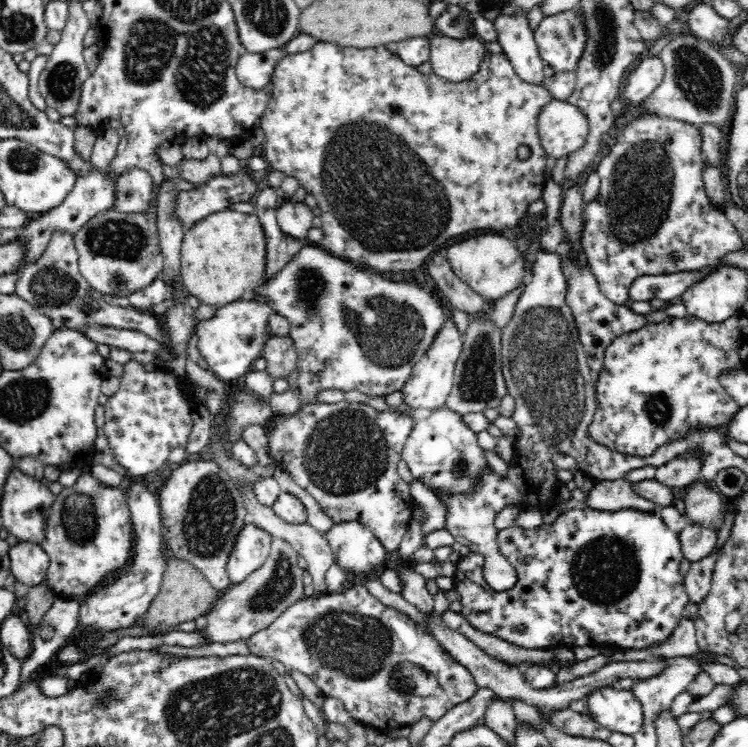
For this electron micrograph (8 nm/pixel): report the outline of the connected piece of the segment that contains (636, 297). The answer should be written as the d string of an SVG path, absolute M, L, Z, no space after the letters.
M719 262L717 266L701 269L693 272L680 272L670 275L640 275L636 282L630 286L630 302L649 302L652 298L658 298L668 302L679 301L682 293L690 286L700 282L702 278L710 274L716 267L731 265Z

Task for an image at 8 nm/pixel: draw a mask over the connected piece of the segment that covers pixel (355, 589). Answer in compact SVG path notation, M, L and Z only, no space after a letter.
M354 584L350 588L340 592L318 592L317 595L305 597L302 600L293 602L278 618L275 618L266 628L258 630L247 640L247 649L250 653L262 658L278 660L288 669L297 670L306 674L314 684L321 690L325 697L337 698L349 711L350 716L357 722L370 724L370 728L400 728L400 724L416 724L422 718L428 718L432 722L440 720L453 706L466 702L474 696L479 689L472 673L462 666L422 625L416 624L406 613L400 612L391 606L386 606L378 600L364 585Z

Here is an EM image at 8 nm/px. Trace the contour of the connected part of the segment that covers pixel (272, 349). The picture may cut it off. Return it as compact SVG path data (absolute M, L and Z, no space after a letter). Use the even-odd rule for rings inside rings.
M270 335L268 338L262 356L266 359L265 370L276 378L286 378L296 369L298 354L292 341L288 336Z

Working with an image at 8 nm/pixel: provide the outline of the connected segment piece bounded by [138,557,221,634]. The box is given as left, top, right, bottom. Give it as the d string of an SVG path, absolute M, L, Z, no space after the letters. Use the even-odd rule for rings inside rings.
M174 557L166 564L160 590L148 607L147 613L138 620L138 625L147 628L149 634L168 630L182 622L206 615L220 595L221 592L206 580L200 570Z

